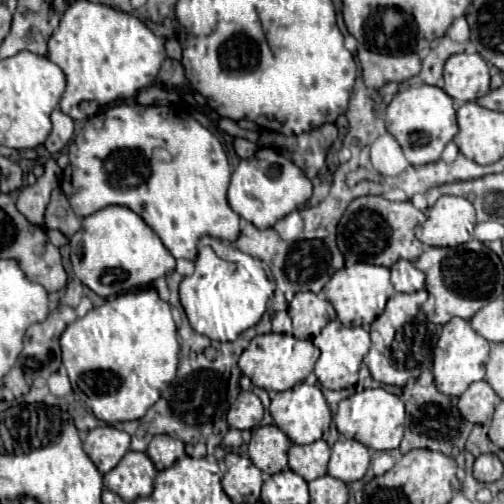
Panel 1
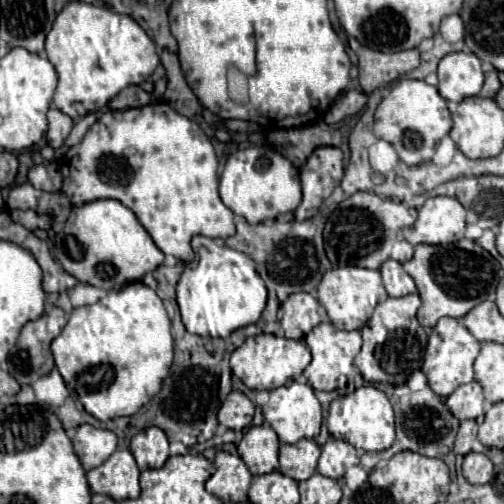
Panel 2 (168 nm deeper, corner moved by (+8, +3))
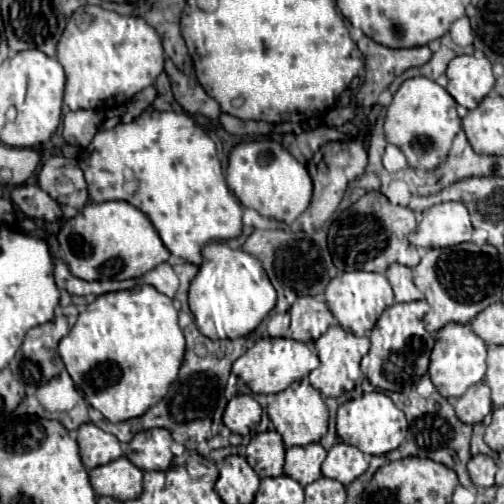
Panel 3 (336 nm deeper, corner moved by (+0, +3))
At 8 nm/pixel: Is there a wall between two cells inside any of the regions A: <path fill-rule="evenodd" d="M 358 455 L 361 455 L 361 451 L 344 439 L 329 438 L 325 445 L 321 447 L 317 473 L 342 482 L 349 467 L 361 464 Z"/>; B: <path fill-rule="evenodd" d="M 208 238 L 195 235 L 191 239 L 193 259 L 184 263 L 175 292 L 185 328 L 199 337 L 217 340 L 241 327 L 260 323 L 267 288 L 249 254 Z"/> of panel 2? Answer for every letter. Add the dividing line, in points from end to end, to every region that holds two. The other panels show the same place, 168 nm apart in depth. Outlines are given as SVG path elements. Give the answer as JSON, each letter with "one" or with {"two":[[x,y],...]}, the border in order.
{"A":"one","B":"one"}

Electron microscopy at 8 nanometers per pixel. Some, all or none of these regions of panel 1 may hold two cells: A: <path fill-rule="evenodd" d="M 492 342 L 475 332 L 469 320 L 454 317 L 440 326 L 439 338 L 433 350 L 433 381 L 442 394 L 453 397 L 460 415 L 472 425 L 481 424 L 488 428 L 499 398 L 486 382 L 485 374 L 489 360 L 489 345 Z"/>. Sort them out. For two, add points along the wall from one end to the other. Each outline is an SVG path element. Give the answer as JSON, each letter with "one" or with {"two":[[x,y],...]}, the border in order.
{"A":{"two":[[484,379],[474,381],[455,399]]}}

